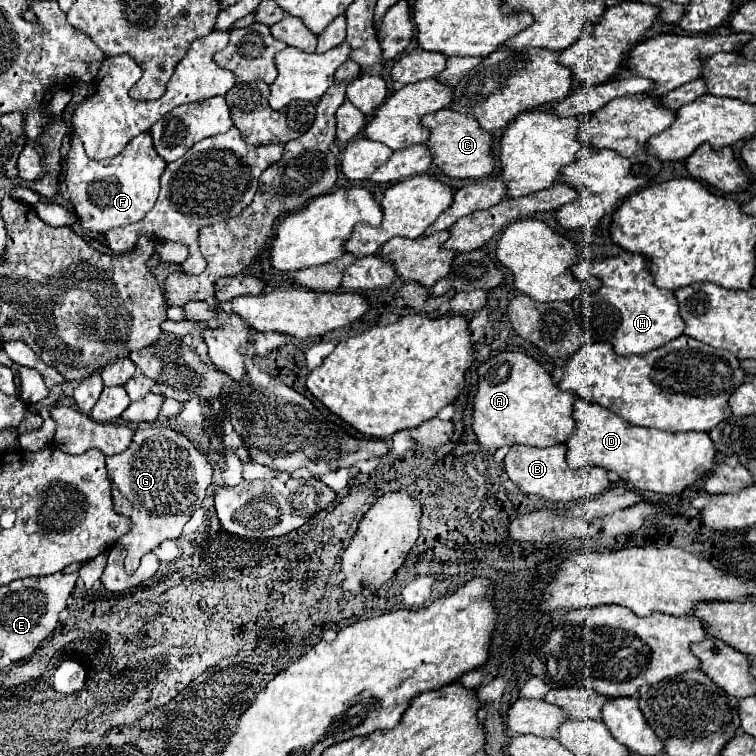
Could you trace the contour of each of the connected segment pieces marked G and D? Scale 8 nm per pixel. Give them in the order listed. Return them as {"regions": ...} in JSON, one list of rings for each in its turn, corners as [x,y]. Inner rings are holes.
{"regions":[[[[168,427],[136,431],[132,445],[124,453],[108,457],[106,467],[114,483],[112,499],[116,513],[132,519],[130,533],[118,539],[128,551],[128,571],[132,573],[146,553],[154,551],[162,541],[182,535],[184,525],[204,501],[202,491],[212,481],[212,467],[182,433]]],[[[578,399],[574,405],[574,419],[578,423],[576,433],[566,441],[568,453],[566,463],[570,469],[582,469],[586,465],[598,465],[608,471],[618,473],[618,477],[626,483],[632,483],[638,491],[654,491],[654,493],[682,493],[692,483],[704,479],[716,465],[716,447],[708,433],[670,433],[658,431],[650,427],[630,425],[610,409]]]]}

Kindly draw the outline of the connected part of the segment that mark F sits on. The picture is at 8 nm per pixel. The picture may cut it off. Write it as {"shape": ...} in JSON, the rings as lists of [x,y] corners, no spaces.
{"shape":[[[148,131],[140,133],[122,155],[102,161],[90,159],[82,141],[74,133],[68,133],[62,143],[62,173],[58,183],[62,197],[74,205],[82,227],[92,233],[106,233],[114,227],[126,227],[140,221],[154,207],[164,169],[166,161],[156,153]]]}

